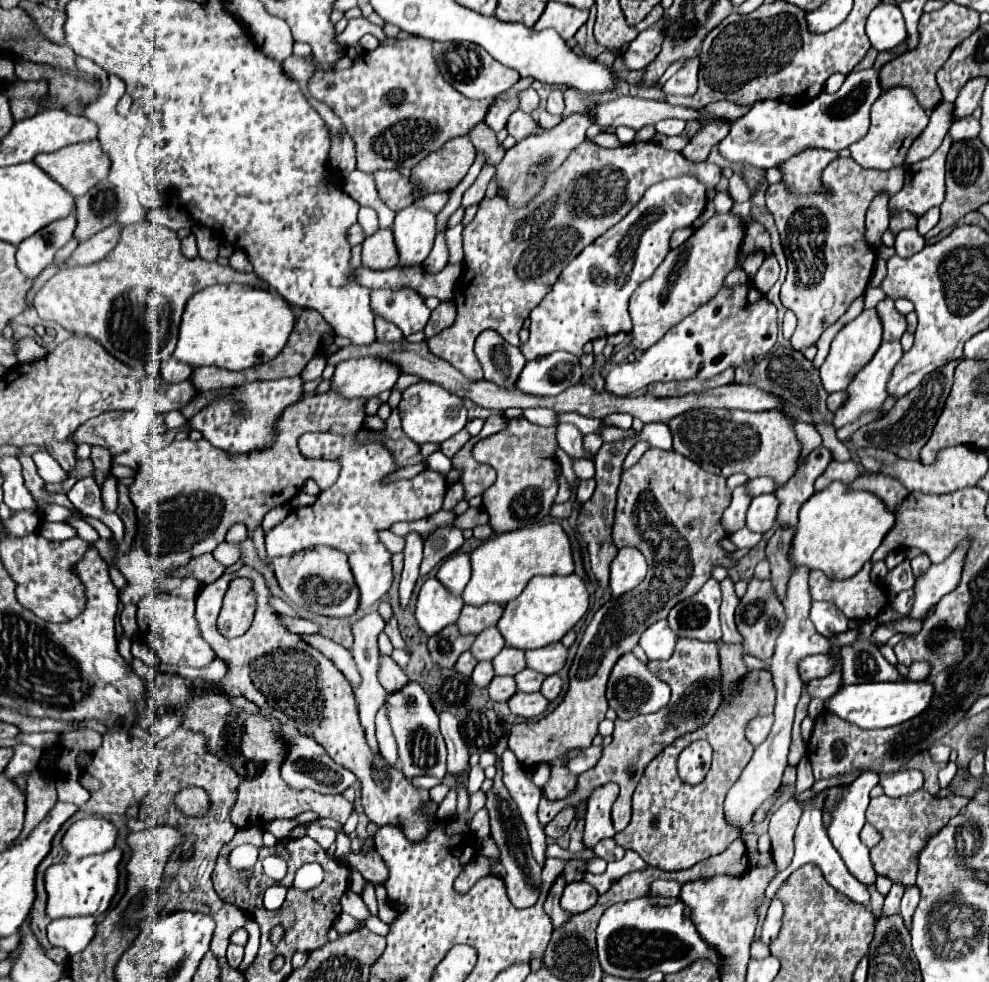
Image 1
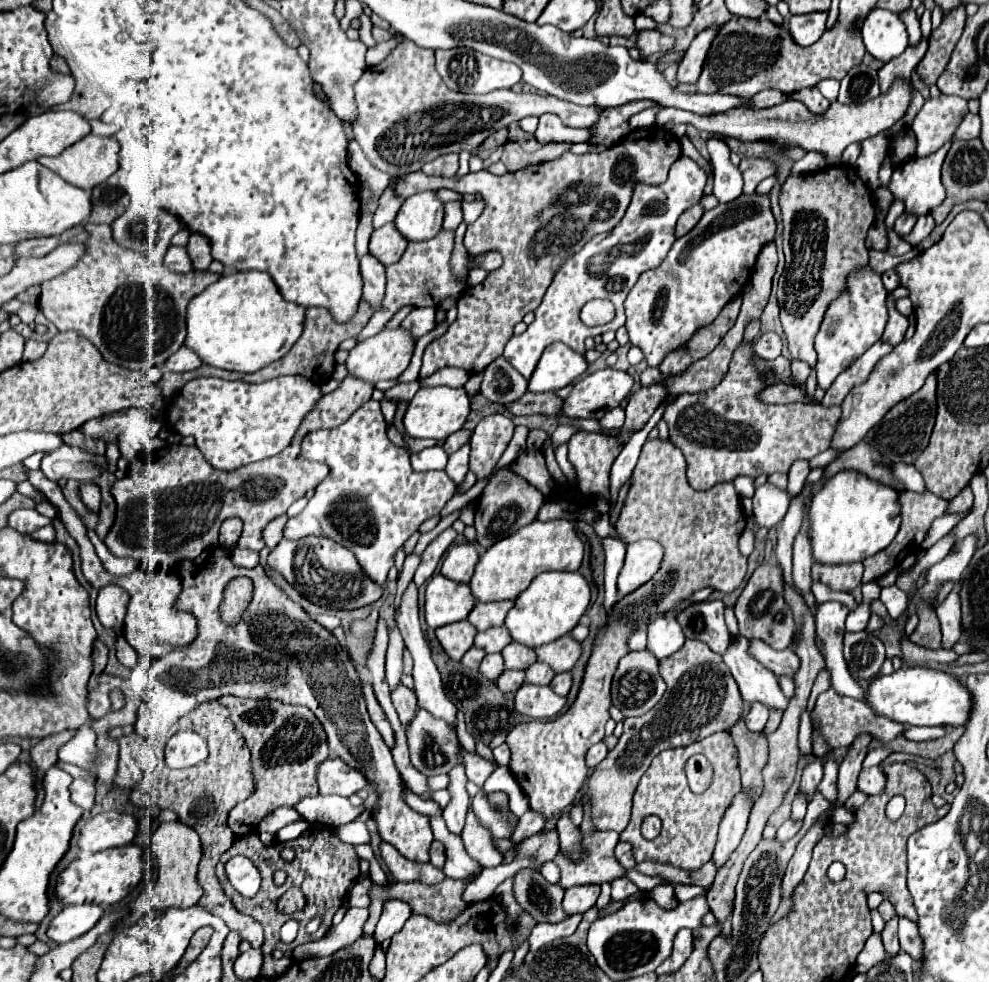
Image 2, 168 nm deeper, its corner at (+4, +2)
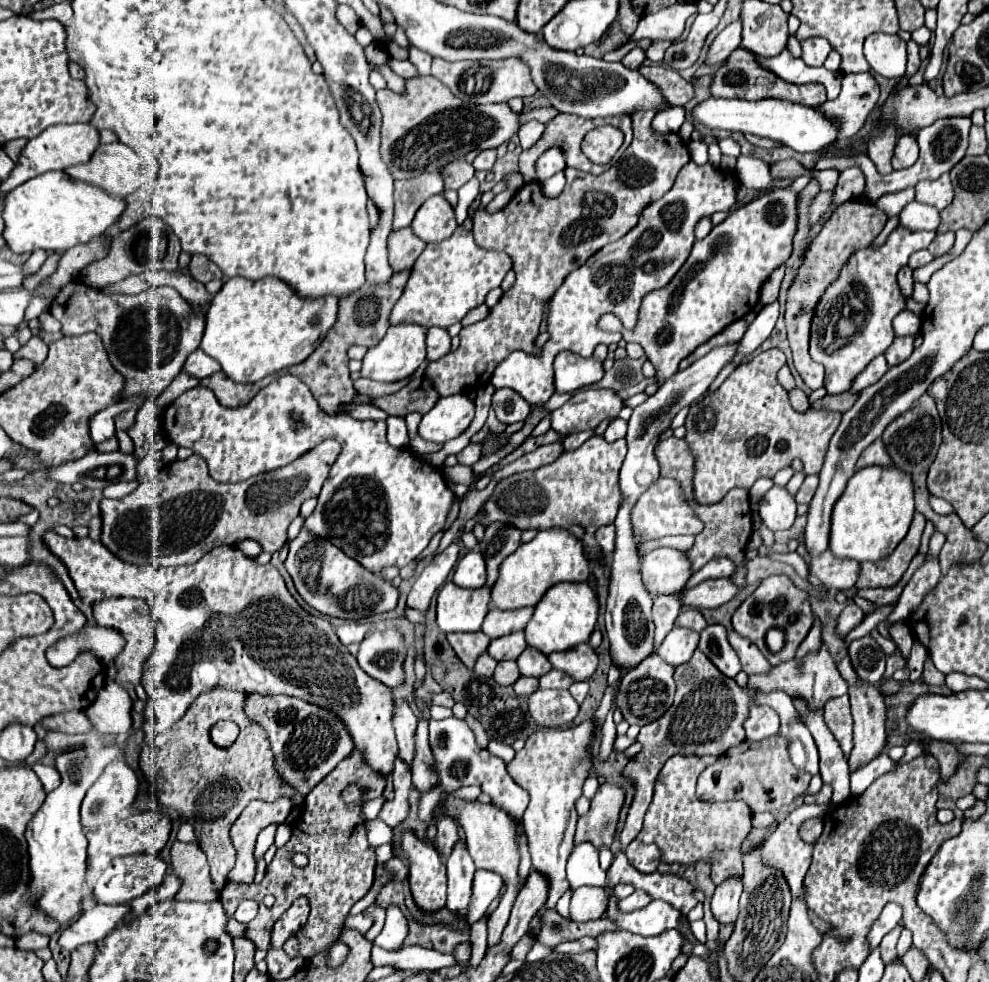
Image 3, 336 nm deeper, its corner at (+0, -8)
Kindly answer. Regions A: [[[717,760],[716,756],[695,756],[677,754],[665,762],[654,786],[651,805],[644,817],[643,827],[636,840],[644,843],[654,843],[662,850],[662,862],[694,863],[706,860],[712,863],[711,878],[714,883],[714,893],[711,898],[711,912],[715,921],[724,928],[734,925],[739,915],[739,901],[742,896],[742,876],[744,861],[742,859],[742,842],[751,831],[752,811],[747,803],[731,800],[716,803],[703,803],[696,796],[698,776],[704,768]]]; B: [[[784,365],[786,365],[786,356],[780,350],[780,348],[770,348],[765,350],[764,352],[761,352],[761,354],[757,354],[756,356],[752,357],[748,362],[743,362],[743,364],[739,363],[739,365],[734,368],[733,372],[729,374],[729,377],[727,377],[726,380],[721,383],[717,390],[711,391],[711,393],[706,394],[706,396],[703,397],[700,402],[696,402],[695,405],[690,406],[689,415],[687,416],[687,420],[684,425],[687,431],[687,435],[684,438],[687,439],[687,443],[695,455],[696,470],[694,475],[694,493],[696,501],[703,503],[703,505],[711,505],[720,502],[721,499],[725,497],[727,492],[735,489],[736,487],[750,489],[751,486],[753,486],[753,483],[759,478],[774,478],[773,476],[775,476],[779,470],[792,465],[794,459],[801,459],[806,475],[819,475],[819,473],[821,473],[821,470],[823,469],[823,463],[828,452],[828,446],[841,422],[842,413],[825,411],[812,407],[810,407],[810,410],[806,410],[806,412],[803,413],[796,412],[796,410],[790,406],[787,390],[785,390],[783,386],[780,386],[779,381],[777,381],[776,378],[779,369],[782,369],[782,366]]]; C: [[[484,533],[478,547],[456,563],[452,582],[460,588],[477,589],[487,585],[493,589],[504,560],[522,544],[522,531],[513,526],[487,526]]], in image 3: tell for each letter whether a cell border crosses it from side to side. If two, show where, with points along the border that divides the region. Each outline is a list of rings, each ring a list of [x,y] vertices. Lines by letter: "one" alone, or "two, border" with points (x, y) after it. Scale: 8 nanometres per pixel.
A: two, border (740, 878), (738, 876), (728, 877), (714, 887)
B: one
C: two, border (477, 547), (484, 558), (486, 584)

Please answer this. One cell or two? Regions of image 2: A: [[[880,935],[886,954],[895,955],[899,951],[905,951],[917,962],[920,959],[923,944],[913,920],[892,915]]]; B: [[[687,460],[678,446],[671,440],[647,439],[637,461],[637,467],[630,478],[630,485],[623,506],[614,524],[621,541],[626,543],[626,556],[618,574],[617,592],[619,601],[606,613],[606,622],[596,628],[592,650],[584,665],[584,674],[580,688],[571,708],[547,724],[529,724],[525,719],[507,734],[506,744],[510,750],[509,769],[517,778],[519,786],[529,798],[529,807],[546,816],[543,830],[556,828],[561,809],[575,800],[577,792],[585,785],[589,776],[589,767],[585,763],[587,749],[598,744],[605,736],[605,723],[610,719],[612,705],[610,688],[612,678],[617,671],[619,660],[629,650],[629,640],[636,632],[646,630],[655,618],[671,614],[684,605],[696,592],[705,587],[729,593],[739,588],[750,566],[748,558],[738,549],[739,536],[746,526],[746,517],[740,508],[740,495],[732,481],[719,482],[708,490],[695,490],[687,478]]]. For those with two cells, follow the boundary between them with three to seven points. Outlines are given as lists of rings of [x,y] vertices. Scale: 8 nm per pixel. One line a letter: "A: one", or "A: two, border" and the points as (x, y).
A: two, border (899, 917), (897, 920), (897, 939), (900, 950)
B: two, border (626, 543), (641, 538), (654, 539), (663, 553), (656, 571), (633, 591), (620, 597)

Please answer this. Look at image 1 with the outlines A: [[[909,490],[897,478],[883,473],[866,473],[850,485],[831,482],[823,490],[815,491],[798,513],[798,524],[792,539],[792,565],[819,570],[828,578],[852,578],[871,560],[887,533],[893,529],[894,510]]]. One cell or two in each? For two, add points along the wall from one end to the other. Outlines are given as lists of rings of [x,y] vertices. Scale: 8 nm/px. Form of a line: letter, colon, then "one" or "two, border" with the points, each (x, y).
A: two, border (850, 484), (852, 488), (864, 489), (875, 493), (893, 511)

